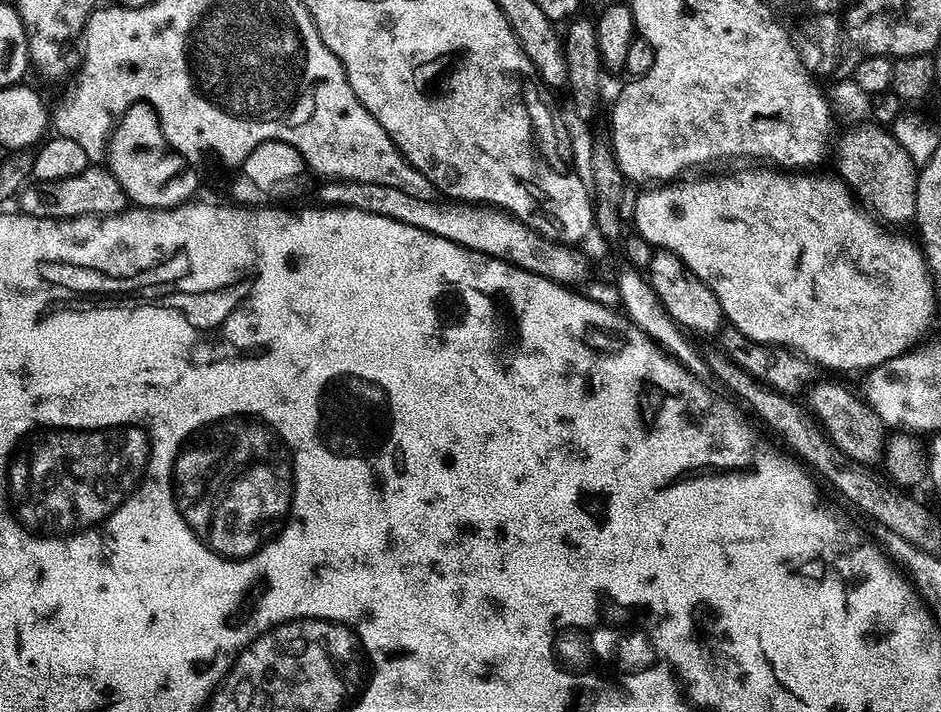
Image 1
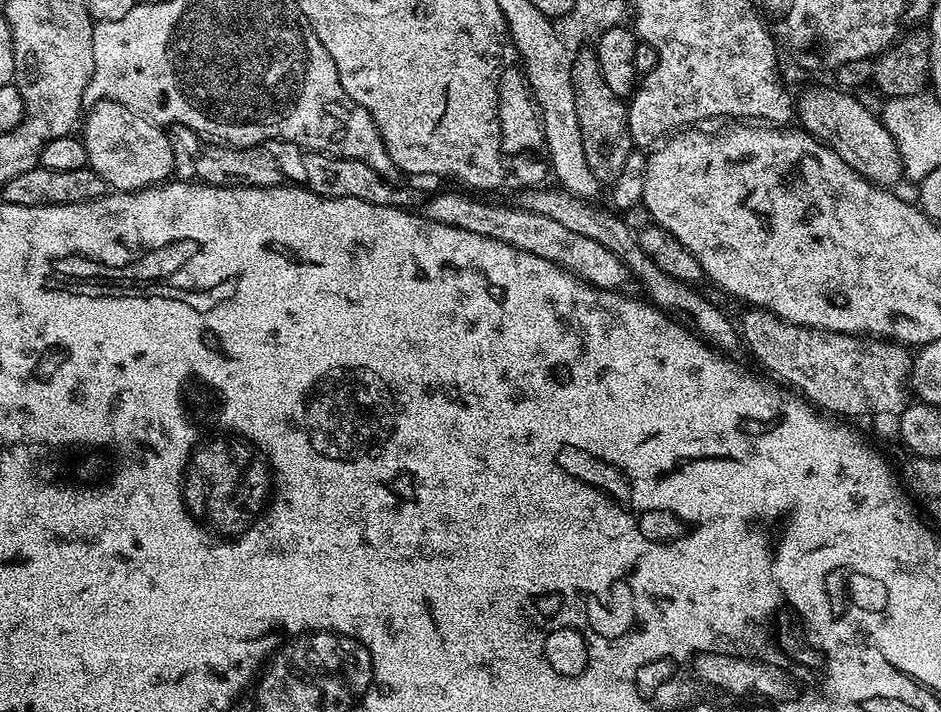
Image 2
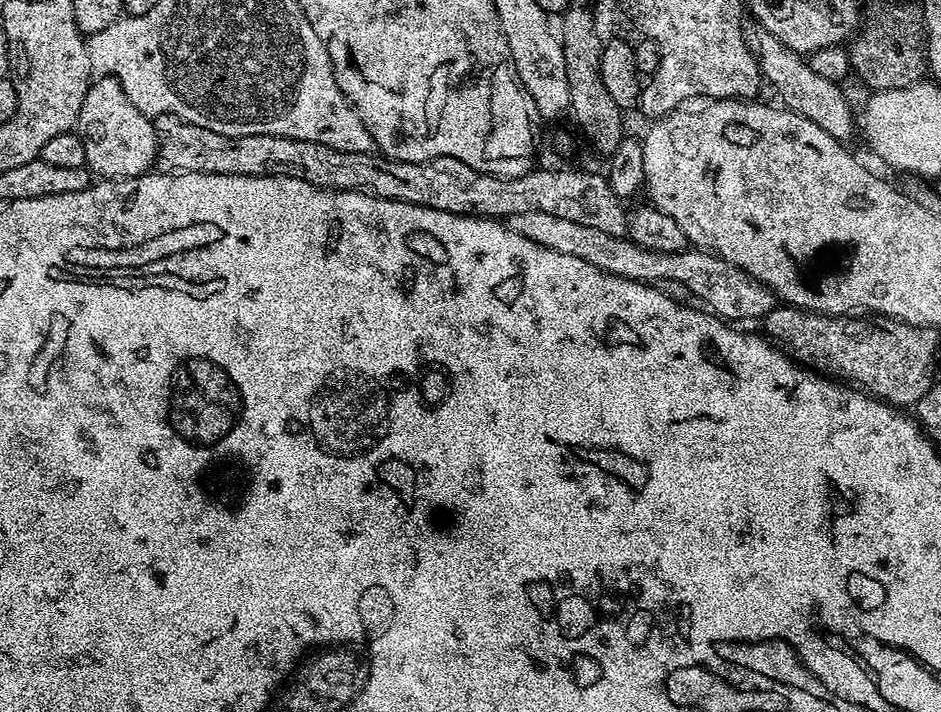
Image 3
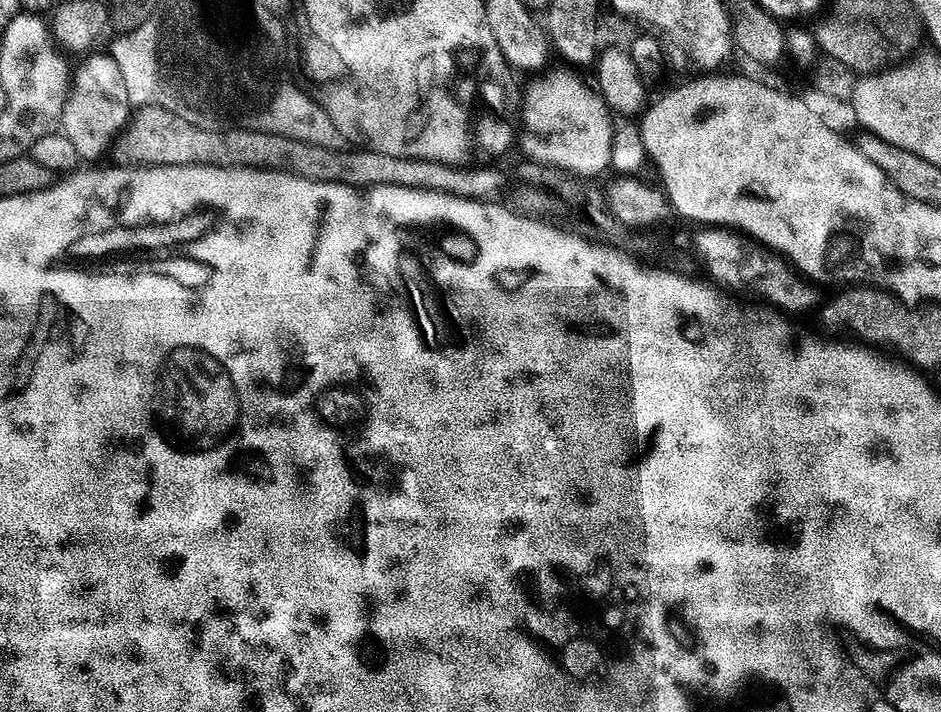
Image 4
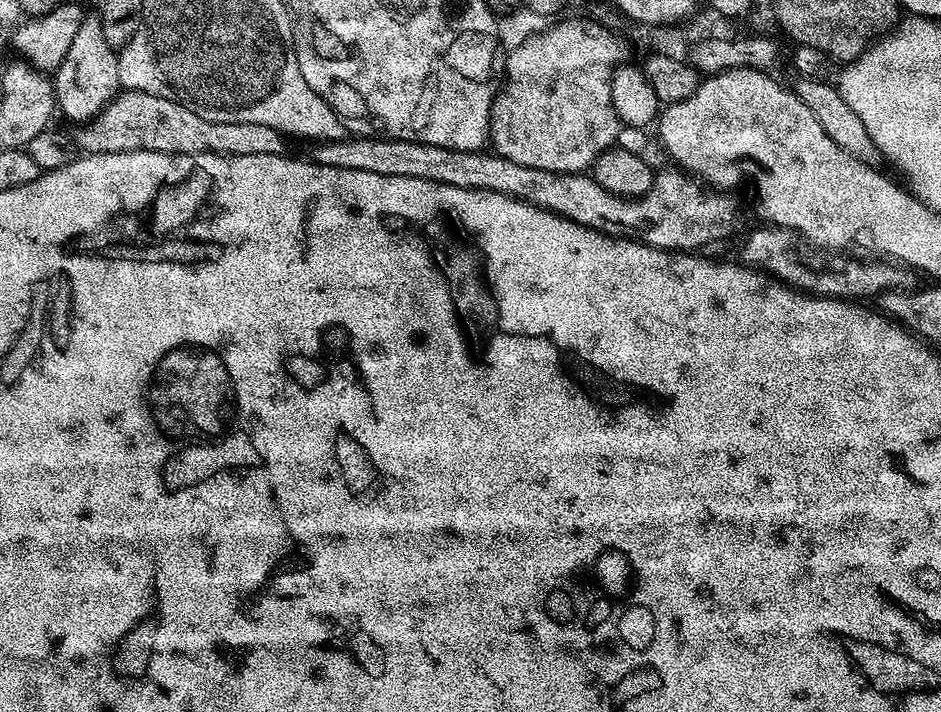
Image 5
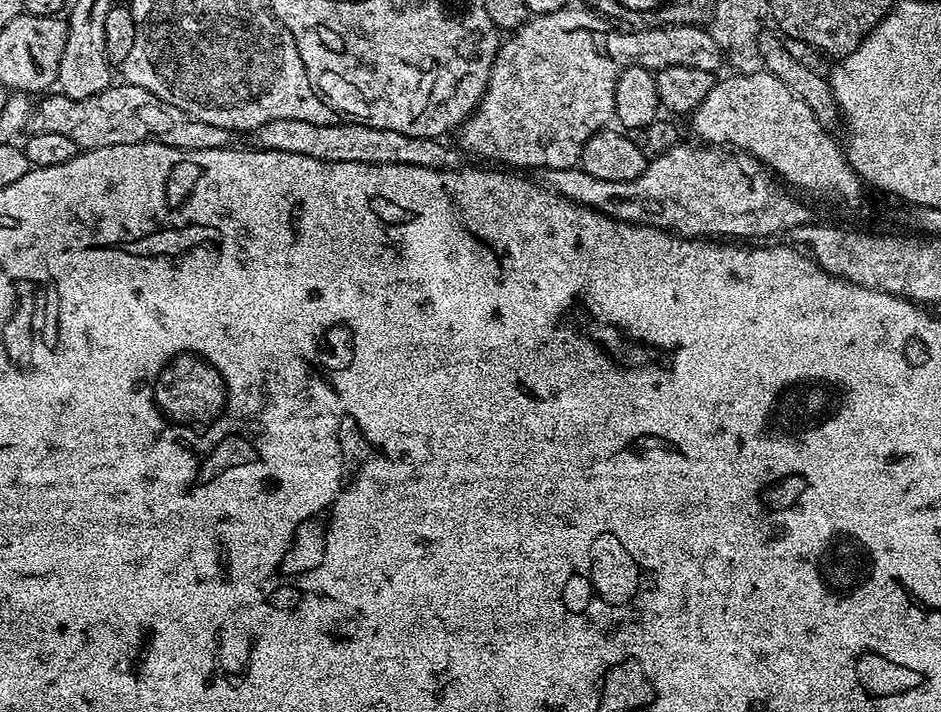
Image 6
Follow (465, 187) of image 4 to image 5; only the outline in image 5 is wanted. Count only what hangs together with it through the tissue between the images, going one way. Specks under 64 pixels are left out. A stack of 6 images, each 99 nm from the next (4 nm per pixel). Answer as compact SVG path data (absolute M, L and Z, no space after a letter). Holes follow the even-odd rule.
M131 90L121 91L97 117L87 123L74 139L85 153L101 152L161 152L177 156L193 156L209 152L215 156L245 156L246 154L285 155L285 137L270 126L258 126L254 122L206 122L198 118L194 110L176 104L170 98L158 98L158 94L146 94Z

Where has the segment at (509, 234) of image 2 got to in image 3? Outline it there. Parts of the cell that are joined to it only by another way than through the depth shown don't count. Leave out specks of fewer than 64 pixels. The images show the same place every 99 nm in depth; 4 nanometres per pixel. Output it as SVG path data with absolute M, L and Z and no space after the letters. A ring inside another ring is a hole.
M541 212L514 214L507 217L506 223L510 230L522 234L524 238L530 238L532 242L538 242L550 250L558 250L560 254L574 254L574 258L582 258L584 262L590 262L592 266L598 266L598 270L603 272L651 285L660 282L656 280L673 280L674 283L689 288L701 300L697 301L705 309L711 310L722 320L729 322L740 322L736 320L759 321L766 314L770 314L770 310L777 307L778 304L776 293L769 290L762 281L747 276L740 268L735 268L734 265L726 262L716 253L701 250L695 246L689 247L683 252L655 252L654 250L646 250L623 236L602 234L602 230L594 230L591 226L582 226L578 222L570 222L567 218L557 218L555 214L542 214Z

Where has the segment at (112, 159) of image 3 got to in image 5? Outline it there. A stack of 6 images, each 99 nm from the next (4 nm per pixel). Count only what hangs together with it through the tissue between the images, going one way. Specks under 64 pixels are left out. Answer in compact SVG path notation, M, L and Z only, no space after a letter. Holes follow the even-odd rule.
M85 15L84 22L66 58L54 72L56 103L61 113L65 112L72 120L88 122L97 117L121 91L120 57L117 49L106 42L102 34L102 22L99 15Z

